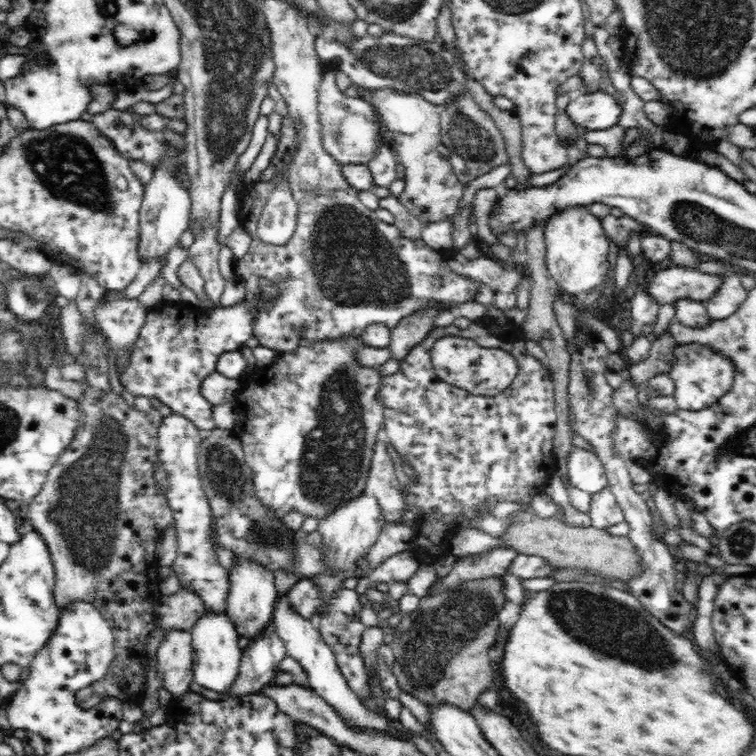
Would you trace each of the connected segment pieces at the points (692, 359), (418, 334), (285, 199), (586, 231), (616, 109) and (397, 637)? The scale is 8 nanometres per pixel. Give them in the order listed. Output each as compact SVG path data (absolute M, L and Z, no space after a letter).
M683 343L678 345L678 350L674 350L674 356L677 361L668 375L675 381L673 397L678 409L705 409L718 402L730 390L734 379L734 364L725 354L720 354L702 343Z
M435 308L424 309L403 318L400 324L391 330L388 346L390 359L402 362L406 355L432 331L432 322L437 313Z
M286 181L276 184L261 211L256 233L264 241L285 243L293 234L298 220L298 205Z
M588 205L566 206L566 209L558 210L542 226L547 271L550 278L558 282L558 289L567 297L573 299L577 294L586 294L604 282L610 266L610 244L600 222L601 219L592 214Z
M595 91L584 95L574 95L566 108L566 114L578 126L587 130L606 130L617 125L623 105L616 98L604 92Z
M490 576L466 581L454 588L444 588L436 594L431 594L430 587L427 594L419 598L416 609L401 618L387 639L387 647L393 650L395 656L393 673L399 688L419 698L425 705L447 702L468 710L477 704L478 696L492 687L490 682L494 678L494 670L488 650L496 644L496 632L500 628L498 610L502 610L507 600L502 592L505 585L506 578Z

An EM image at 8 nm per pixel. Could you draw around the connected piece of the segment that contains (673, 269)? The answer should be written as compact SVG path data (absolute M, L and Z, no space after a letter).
M667 265L666 269L660 269L654 275L648 283L647 291L660 306L679 299L708 304L716 298L725 278L720 274L706 274L687 267Z

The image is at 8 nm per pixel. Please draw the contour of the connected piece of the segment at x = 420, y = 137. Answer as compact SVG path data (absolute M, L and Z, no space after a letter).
M393 89L372 91L368 101L380 116L382 126L393 132L398 162L406 171L406 188L398 197L399 201L424 225L452 219L459 210L465 186L458 181L451 163L440 158L436 151L441 142L441 108L418 94Z

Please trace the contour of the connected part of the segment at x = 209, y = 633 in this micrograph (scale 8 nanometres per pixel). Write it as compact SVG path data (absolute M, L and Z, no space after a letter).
M206 609L189 631L194 648L193 680L202 688L219 693L226 692L236 681L243 656L243 649L238 644L240 636L235 624L225 610L212 612Z

